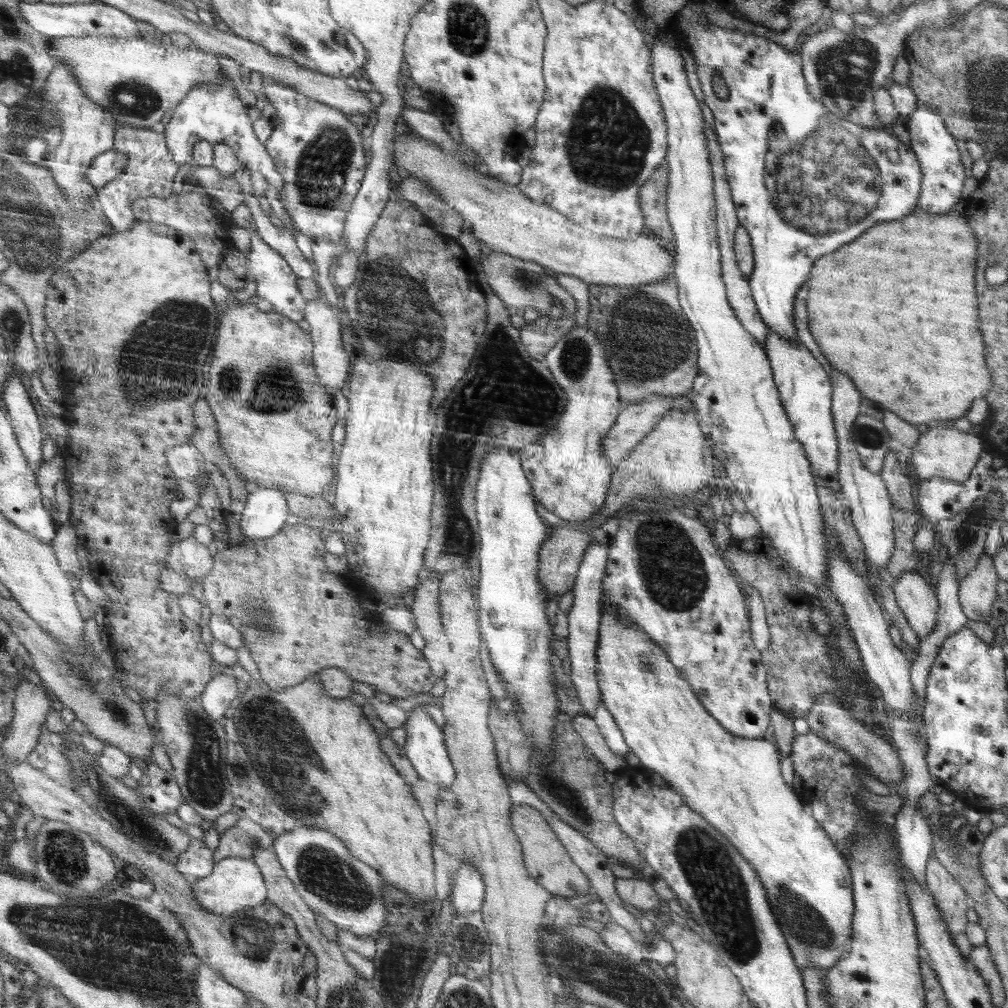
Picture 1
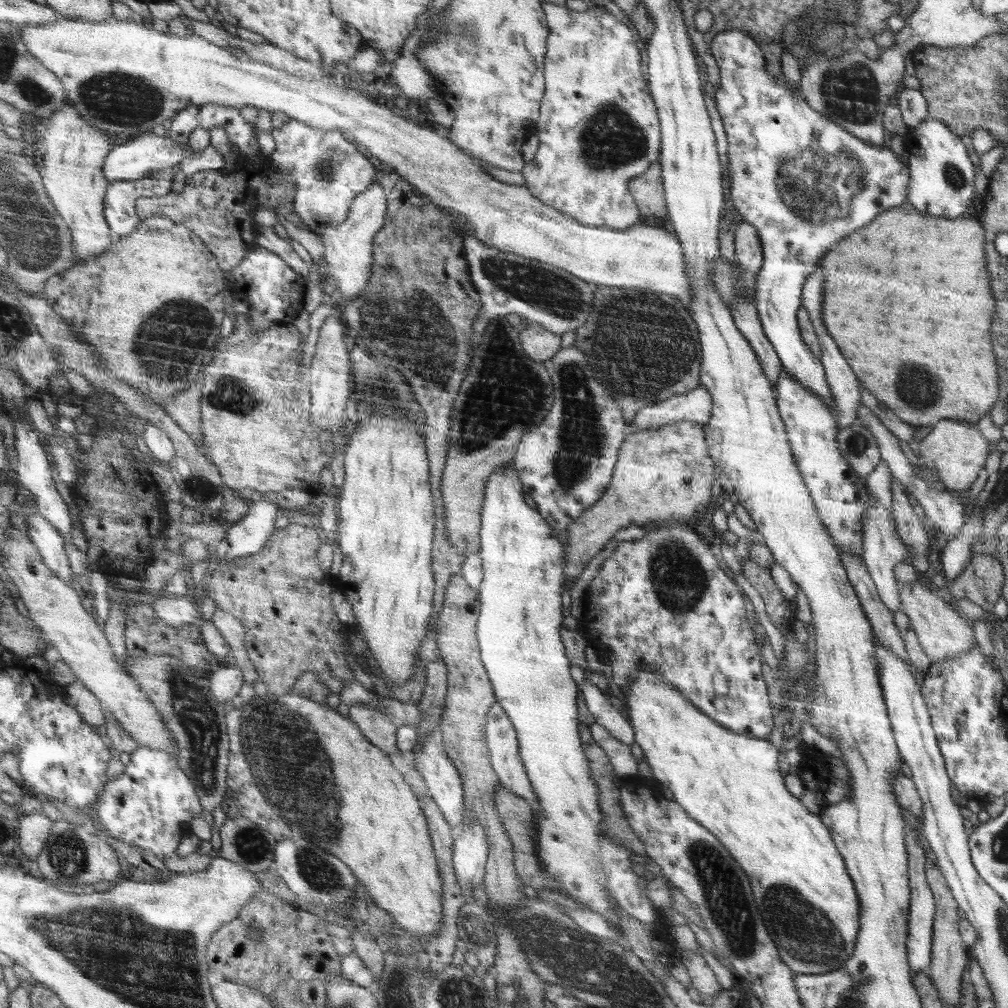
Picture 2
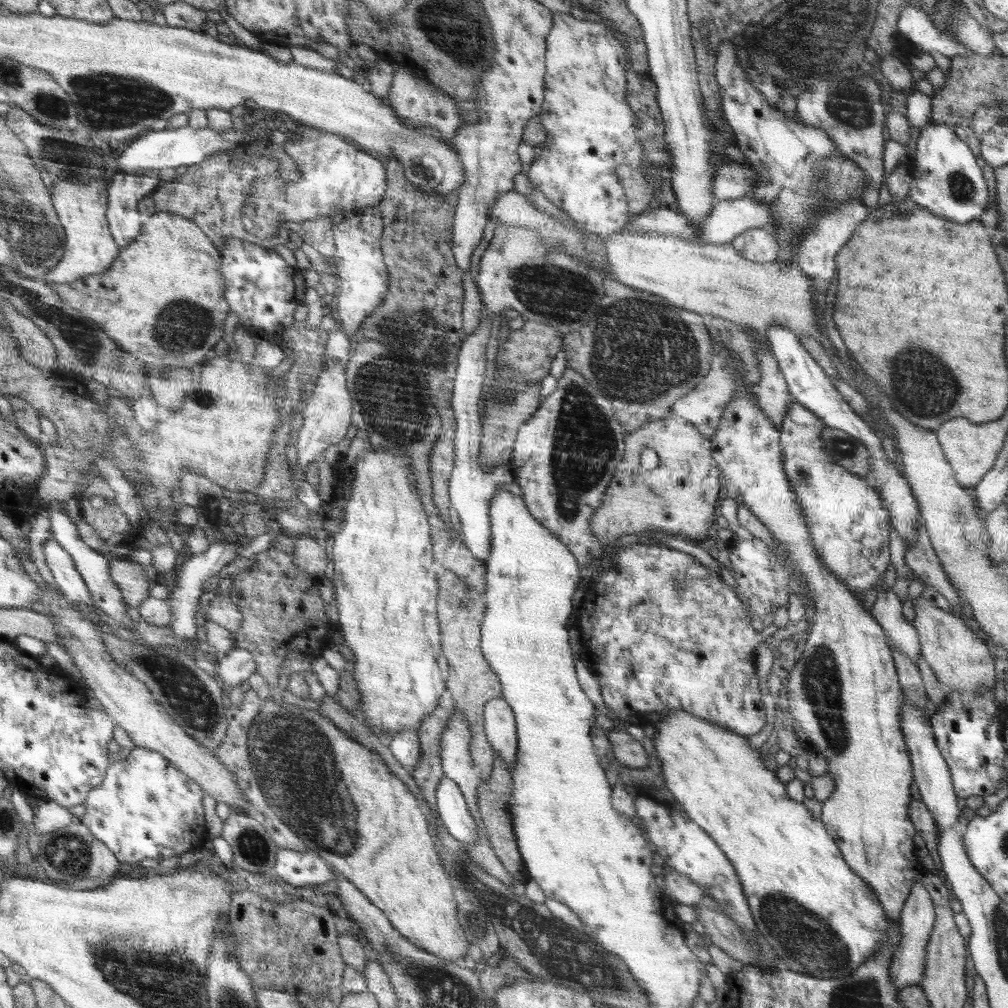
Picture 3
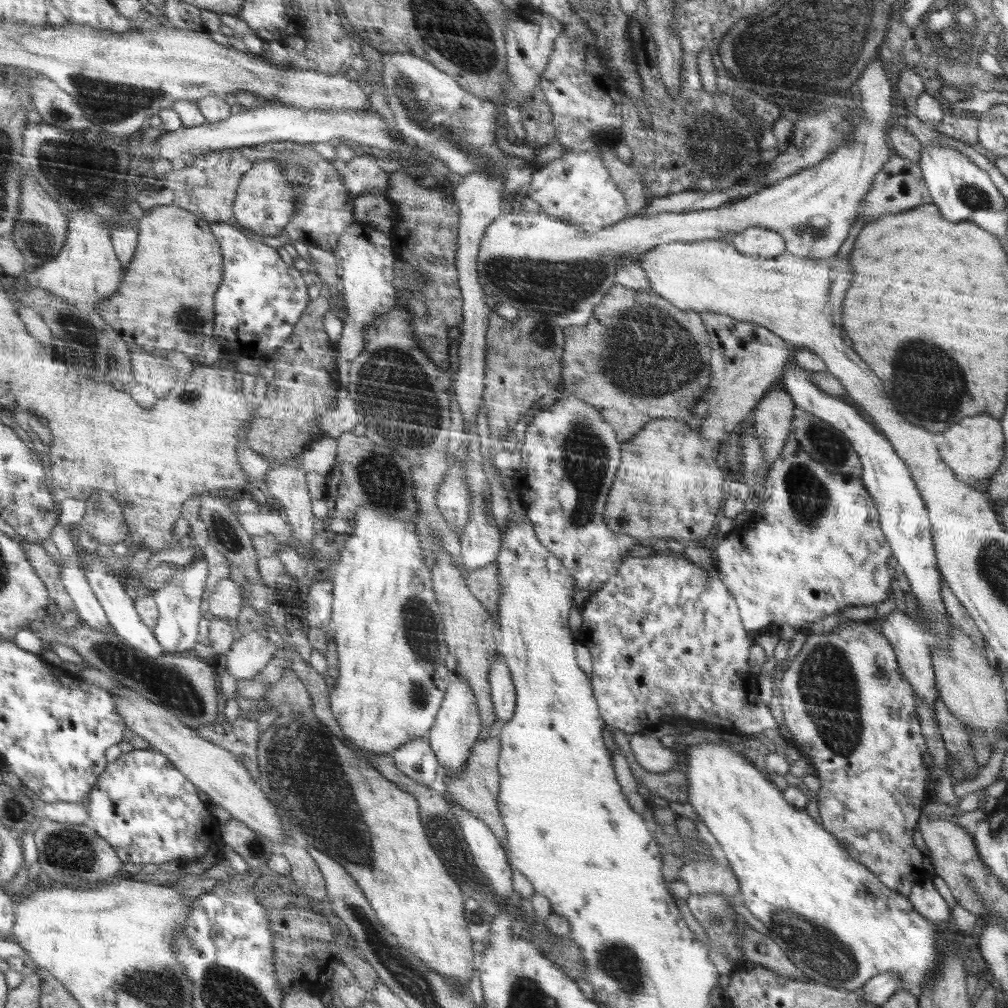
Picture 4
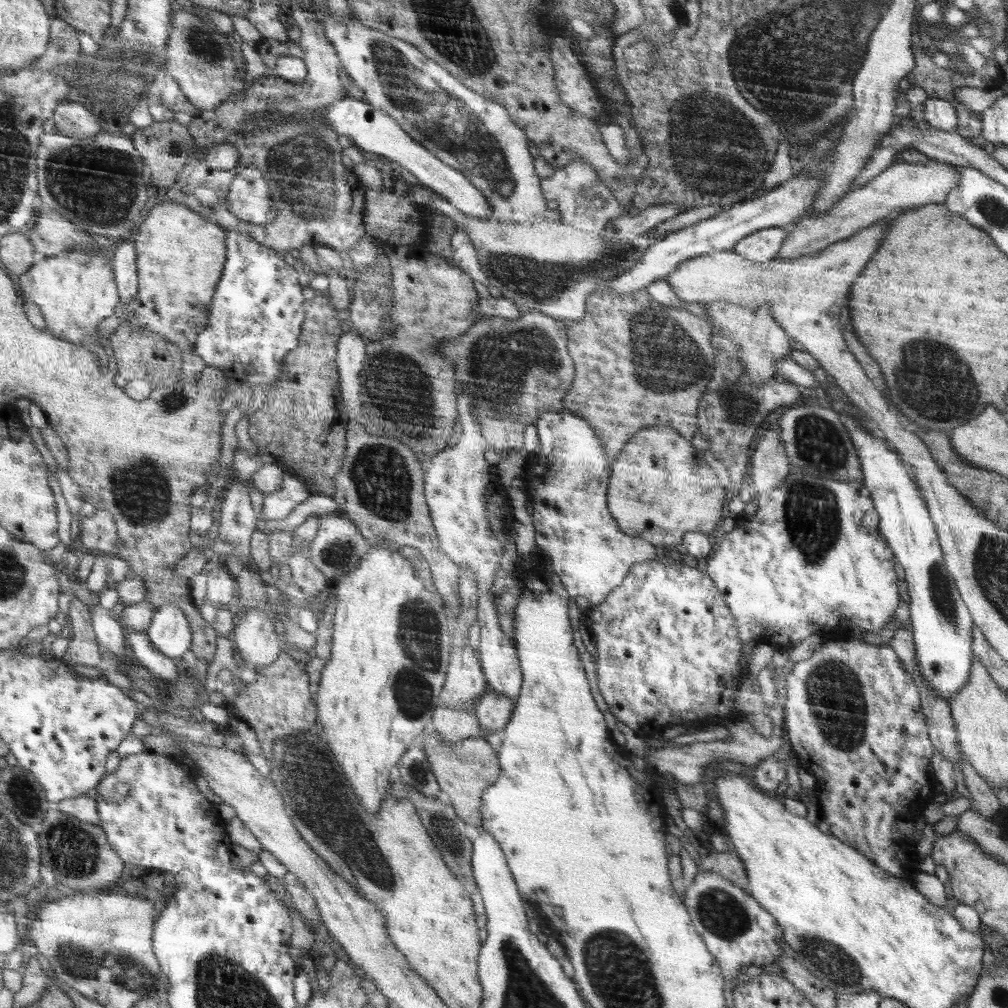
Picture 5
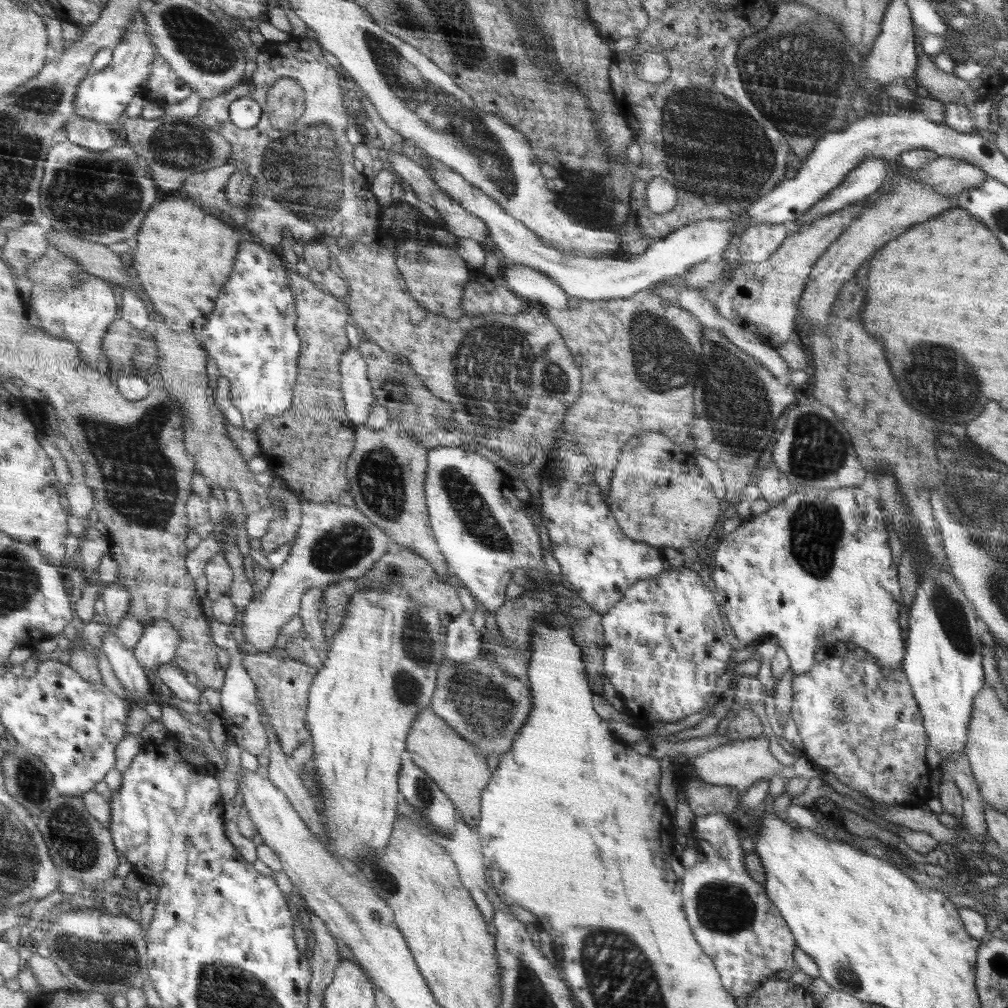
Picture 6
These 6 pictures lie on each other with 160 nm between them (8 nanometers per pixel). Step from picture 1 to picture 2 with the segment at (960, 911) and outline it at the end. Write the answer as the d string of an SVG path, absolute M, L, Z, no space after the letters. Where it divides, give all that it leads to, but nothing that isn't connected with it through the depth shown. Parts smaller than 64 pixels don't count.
M936 867L925 870L927 884L933 894L935 901L935 915L933 916L933 939L931 944L931 966L929 977L941 992L943 999L949 1004L957 1006L960 998L960 976L964 974L968 966L968 946L964 944L964 938L961 936L961 930L958 930L960 916L958 916L958 903L954 902L953 894L950 894L944 875Z

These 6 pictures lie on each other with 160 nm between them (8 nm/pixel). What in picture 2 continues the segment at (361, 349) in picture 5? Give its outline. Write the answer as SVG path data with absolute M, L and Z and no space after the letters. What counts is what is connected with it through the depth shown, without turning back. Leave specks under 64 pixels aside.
M380 183L373 184L370 192L364 192L354 200L354 212L350 208L350 220L344 220L336 228L324 232L323 258L328 263L330 271L328 279L334 282L337 287L336 300L339 305L348 304L354 298L360 296L372 276L373 261L373 238L382 228L387 211L387 198Z

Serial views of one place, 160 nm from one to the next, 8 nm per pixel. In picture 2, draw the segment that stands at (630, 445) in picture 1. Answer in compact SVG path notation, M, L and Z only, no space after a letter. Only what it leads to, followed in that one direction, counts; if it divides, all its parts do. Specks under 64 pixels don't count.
M698 386L693 391L667 398L638 412L637 419L625 426L626 438L635 432L684 420L694 421L704 426L712 419L712 414L712 393L708 391L708 388Z

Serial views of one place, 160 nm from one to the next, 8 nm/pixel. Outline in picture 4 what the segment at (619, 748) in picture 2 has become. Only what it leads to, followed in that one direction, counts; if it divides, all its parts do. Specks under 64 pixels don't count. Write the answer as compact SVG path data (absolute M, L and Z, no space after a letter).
M654 733L631 734L629 742L632 754L644 770L650 772L666 772L666 770L672 770L672 768L678 770L678 752L663 747L660 738L656 738Z

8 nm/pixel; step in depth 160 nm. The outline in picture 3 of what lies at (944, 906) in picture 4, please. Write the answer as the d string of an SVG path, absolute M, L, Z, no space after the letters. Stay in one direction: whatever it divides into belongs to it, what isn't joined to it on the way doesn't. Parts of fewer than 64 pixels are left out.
M914 884L912 896L908 896L901 910L902 942L893 952L890 976L900 992L905 986L919 984L925 973L926 947L935 921L935 908L930 894L919 884Z

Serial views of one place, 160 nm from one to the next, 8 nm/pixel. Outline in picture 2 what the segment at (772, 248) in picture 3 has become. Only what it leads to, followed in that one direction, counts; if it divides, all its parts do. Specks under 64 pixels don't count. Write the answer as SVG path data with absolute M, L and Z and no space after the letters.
M740 223L735 230L735 262L750 273L758 273L764 264L760 233L754 225Z

